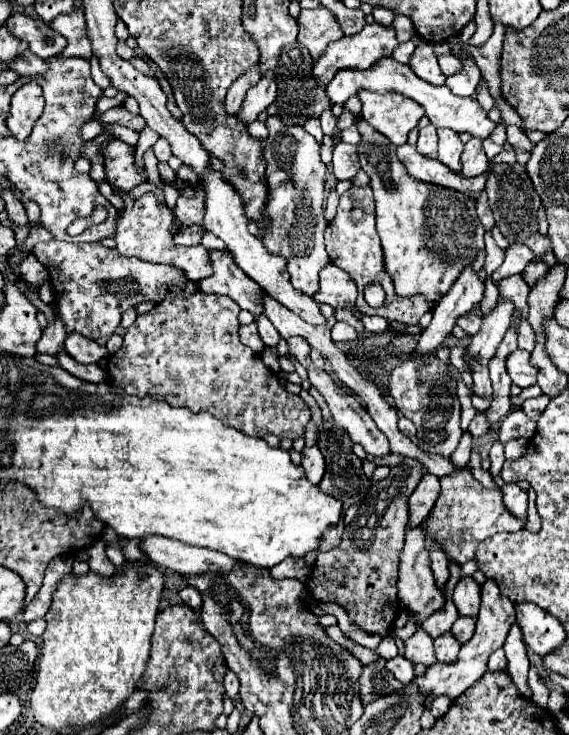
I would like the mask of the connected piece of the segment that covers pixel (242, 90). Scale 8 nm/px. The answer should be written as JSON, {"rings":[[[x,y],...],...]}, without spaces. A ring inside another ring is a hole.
{"rings":[[[254,64],[250,70],[246,70],[246,72],[244,72],[244,74],[230,86],[230,90],[228,90],[228,94],[226,94],[226,100],[224,100],[226,112],[232,112],[232,114],[240,112],[246,92],[248,92],[254,84],[258,84],[260,78],[262,78],[260,64]]]}

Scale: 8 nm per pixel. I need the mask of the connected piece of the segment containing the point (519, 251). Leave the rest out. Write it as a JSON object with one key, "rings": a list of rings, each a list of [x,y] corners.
{"rings":[[[510,244],[508,250],[506,250],[506,260],[504,264],[492,274],[492,280],[494,284],[500,282],[502,278],[508,278],[508,276],[514,276],[514,274],[522,274],[526,264],[530,264],[538,257],[534,255],[534,252],[530,252],[530,248],[522,246],[522,244]]]}

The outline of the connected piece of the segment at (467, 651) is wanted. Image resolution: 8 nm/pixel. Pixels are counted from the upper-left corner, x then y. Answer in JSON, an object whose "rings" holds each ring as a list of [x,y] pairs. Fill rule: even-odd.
{"rings":[[[486,580],[482,586],[480,586],[480,598],[482,598],[482,604],[480,604],[480,614],[478,614],[478,620],[476,620],[476,632],[472,636],[470,642],[466,642],[462,648],[460,648],[460,658],[456,664],[434,664],[426,670],[424,676],[420,678],[414,678],[414,684],[420,686],[420,692],[422,692],[422,698],[428,698],[430,694],[436,698],[440,694],[446,694],[448,698],[456,700],[460,694],[464,694],[476,680],[480,680],[486,672],[486,664],[488,664],[488,658],[494,650],[502,648],[506,636],[508,636],[508,630],[514,622],[514,604],[510,600],[506,600],[506,596],[502,596],[502,592],[498,590],[496,582],[494,580]]]}

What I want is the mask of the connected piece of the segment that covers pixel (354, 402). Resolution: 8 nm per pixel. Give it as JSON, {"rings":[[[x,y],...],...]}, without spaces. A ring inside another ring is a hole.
{"rings":[[[300,336],[290,338],[288,344],[290,344],[290,354],[294,356],[294,360],[298,360],[298,362],[308,370],[310,384],[326,398],[326,402],[328,402],[328,406],[330,406],[330,412],[332,412],[332,416],[334,416],[336,426],[344,428],[344,430],[350,434],[352,442],[360,444],[370,456],[374,456],[374,458],[384,458],[384,456],[388,456],[388,454],[390,454],[388,440],[386,440],[386,436],[382,436],[382,432],[378,432],[378,426],[374,424],[374,420],[370,418],[370,414],[366,412],[366,408],[362,408],[360,400],[358,400],[354,394],[350,394],[348,390],[340,388],[324,370],[318,370],[318,368],[312,364],[312,360],[310,360],[310,346],[308,346],[308,342],[306,342],[304,338],[300,338]]]}

